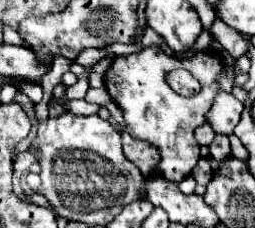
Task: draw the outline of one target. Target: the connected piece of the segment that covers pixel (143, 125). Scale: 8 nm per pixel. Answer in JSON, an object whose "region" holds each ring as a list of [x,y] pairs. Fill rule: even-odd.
{"region":[[[145,47],[135,55],[119,55],[105,73],[105,87],[113,101],[121,107],[129,133],[159,147],[159,171],[171,181],[181,181],[183,175],[191,173],[201,157],[193,129],[207,123],[205,115],[219,93],[217,77],[221,71],[223,61],[217,53],[203,51],[191,59],[175,59],[171,55],[163,55],[159,47]],[[179,67],[187,69],[203,85],[195,97],[181,97],[173,93],[173,89],[165,83],[165,73]]]}

